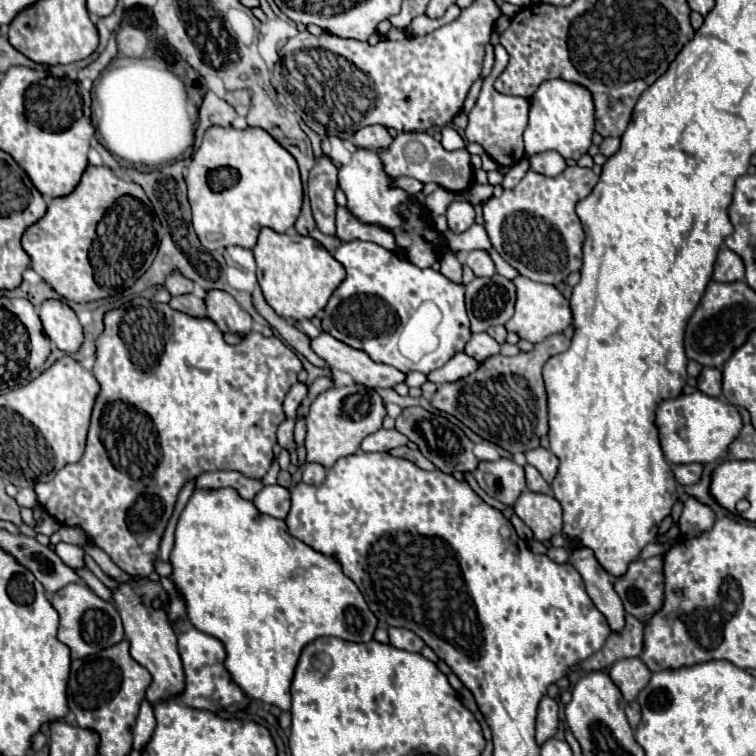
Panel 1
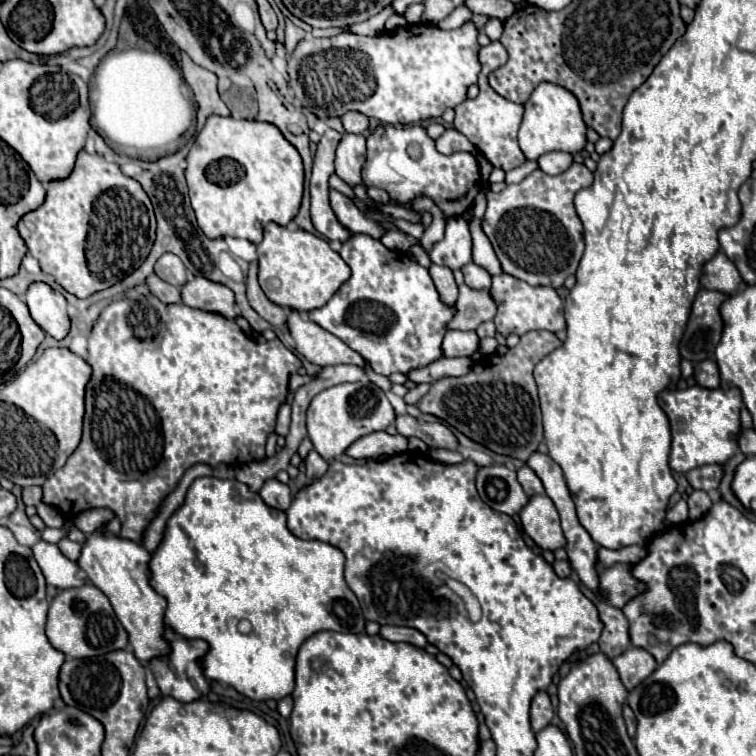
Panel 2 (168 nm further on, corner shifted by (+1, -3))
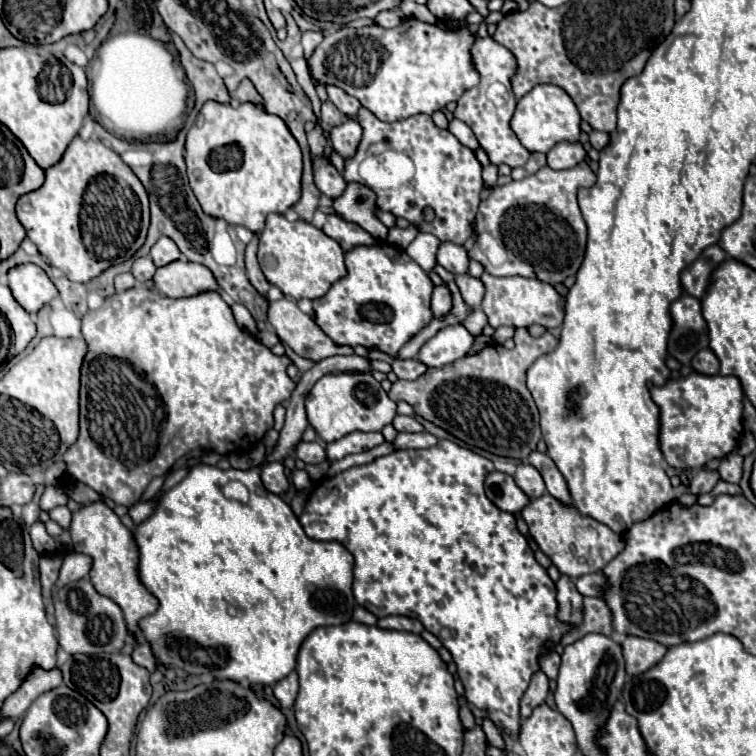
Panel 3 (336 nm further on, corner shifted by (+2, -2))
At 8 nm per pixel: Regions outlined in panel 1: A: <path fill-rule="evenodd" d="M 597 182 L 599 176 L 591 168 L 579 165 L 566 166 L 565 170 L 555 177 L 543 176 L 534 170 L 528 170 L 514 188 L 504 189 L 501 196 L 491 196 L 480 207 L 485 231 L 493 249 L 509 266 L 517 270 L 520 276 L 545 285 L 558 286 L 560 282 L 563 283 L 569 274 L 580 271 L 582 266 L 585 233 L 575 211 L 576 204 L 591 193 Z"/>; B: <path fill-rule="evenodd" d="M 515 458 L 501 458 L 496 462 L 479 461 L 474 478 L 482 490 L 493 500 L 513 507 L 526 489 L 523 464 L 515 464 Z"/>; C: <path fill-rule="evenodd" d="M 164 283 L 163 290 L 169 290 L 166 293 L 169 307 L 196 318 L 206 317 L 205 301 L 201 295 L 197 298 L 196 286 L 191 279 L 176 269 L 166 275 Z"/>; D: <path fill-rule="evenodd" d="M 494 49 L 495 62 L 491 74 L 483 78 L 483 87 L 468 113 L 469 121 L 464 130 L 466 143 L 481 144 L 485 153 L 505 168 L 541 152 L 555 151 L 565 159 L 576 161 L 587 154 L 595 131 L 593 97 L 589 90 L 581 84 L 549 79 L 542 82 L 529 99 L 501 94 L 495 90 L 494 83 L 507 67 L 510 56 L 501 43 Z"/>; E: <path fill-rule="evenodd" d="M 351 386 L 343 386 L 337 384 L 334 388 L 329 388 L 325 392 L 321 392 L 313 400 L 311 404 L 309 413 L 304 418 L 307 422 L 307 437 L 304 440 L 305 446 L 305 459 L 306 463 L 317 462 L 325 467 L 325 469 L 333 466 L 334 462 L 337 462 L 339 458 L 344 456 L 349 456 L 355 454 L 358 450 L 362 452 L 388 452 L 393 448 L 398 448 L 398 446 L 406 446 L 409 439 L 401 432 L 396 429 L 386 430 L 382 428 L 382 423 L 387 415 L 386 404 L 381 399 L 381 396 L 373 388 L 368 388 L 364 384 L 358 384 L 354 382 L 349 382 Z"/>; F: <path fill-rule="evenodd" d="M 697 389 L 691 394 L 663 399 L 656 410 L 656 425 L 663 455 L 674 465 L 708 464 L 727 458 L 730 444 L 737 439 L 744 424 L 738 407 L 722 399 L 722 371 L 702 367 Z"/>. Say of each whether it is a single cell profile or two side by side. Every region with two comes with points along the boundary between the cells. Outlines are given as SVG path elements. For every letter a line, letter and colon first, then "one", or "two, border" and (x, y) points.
A: one
B: one
C: two, border (195, 292), (181, 293), (168, 296)
D: two, border (529, 99), (527, 123), (522, 134), (524, 154), (527, 157)
E: two, border (381, 429), (369, 433), (360, 442), (359, 449)
F: two, border (697, 389), (709, 395), (721, 397)

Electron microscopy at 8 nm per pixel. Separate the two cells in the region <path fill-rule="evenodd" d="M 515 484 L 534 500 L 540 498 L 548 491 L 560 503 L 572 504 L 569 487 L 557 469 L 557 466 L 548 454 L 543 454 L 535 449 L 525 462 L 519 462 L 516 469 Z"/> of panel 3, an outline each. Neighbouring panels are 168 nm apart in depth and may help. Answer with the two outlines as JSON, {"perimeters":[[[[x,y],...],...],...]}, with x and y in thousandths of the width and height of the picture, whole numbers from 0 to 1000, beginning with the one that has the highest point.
{"perimeters":[[[[708,594],[694,611],[713,622],[716,630],[718,630],[718,636],[721,636],[722,649],[728,656],[733,656],[734,660],[747,668],[757,667],[753,644],[725,601],[718,601]]],[[[687,611],[685,619],[683,620],[681,640],[694,651],[694,653],[706,661],[706,659],[714,659],[722,651],[721,636],[718,636],[718,630],[716,630],[713,622],[708,616],[696,611]]]]}

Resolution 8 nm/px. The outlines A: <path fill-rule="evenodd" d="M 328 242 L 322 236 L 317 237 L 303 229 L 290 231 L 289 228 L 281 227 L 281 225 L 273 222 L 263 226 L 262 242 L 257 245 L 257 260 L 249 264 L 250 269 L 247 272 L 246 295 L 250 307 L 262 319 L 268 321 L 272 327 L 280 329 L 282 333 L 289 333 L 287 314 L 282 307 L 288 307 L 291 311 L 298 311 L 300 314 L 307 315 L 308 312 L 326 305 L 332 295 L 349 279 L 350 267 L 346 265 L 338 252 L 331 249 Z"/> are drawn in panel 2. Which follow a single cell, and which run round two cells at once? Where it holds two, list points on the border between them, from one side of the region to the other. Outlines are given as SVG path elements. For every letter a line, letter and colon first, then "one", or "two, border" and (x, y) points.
A: two, border (256, 260), (258, 264), (256, 276), (262, 292), (272, 302), (281, 307)

